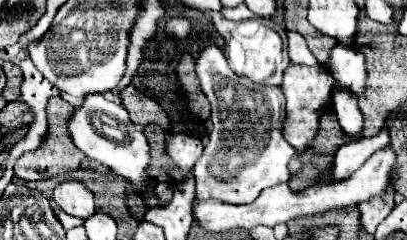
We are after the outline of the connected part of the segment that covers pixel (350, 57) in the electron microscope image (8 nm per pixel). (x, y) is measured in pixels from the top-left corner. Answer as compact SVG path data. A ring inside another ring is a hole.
M335 45L329 63L325 65L325 71L333 75L335 83L339 87L345 87L357 95L365 89L365 59L361 53L353 51L347 45Z

